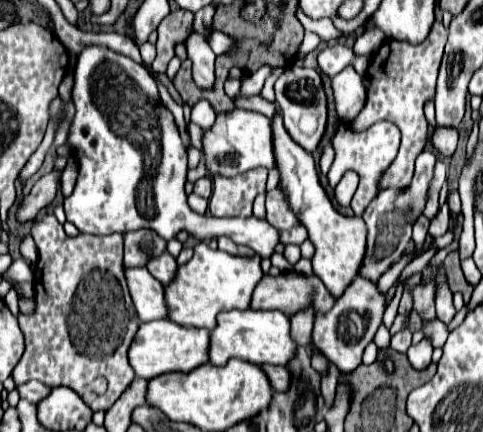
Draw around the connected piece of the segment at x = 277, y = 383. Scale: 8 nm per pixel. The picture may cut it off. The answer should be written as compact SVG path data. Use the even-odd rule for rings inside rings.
M261 366L267 372L267 378L271 378L271 386L277 392L287 392L291 388L291 372L285 366Z

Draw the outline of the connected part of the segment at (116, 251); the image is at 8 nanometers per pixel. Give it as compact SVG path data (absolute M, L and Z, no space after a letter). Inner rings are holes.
M49 212L43 222L35 224L31 236L39 250L39 260L35 266L35 318L19 318L19 326L25 334L25 352L15 366L15 384L23 384L29 380L45 382L47 386L69 386L91 406L91 410L109 410L113 402L119 398L129 382L133 380L135 372L129 364L127 352L131 342L135 340L135 332L139 328L139 316L131 302L129 306L129 334L127 334L127 308L123 298L123 280L119 278L119 270L125 268L123 264L123 234L111 236L93 236L93 234L79 234L75 238L63 232L63 226L57 222L55 214ZM97 384L105 386L99 390Z

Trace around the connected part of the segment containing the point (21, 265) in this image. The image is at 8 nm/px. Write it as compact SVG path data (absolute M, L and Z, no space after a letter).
M17 258L13 260L13 264L9 266L7 278L11 278L13 282L25 282L25 280L33 280L33 272L29 268L29 262L25 258Z

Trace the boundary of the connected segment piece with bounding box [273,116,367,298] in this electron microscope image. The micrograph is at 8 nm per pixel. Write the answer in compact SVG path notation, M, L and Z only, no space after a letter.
M275 116L273 126L275 126L275 156L279 158L277 170L281 172L279 186L285 190L291 208L307 226L308 238L315 244L313 272L323 280L327 290L335 298L339 298L347 290L347 286L359 276L359 270L363 266L363 258L367 252L367 226L361 218L343 216L333 208L325 188L321 186L313 156L305 152L297 142L293 142L293 138L287 134L283 126L281 116Z

